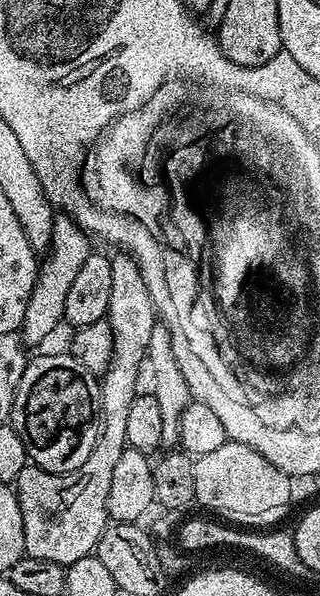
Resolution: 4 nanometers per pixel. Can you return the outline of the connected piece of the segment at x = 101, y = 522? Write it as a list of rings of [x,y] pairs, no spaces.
[[[126,253],[111,258],[112,297],[108,297],[106,322],[112,329],[112,357],[106,371],[100,376],[102,389],[102,421],[98,440],[84,465],[63,475],[48,473],[44,469],[28,465],[16,480],[16,494],[20,505],[20,517],[24,521],[24,545],[26,555],[40,561],[56,561],[67,568],[71,563],[95,554],[102,534],[106,532],[108,513],[108,484],[112,481],[112,469],[126,448],[124,421],[128,417],[128,405],[132,405],[138,383],[138,370],[143,370],[148,341],[152,341],[152,329],[156,325],[156,310],[149,296],[144,277],[137,262]]]

